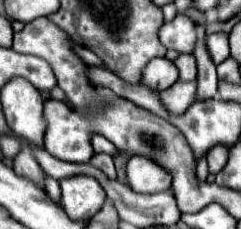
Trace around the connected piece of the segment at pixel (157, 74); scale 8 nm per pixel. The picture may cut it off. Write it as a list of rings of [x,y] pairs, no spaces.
[[[153,58],[145,68],[143,68],[143,78],[141,84],[143,86],[151,86],[151,90],[167,90],[169,86],[173,86],[177,80],[177,68],[173,62],[165,60],[165,58]]]

